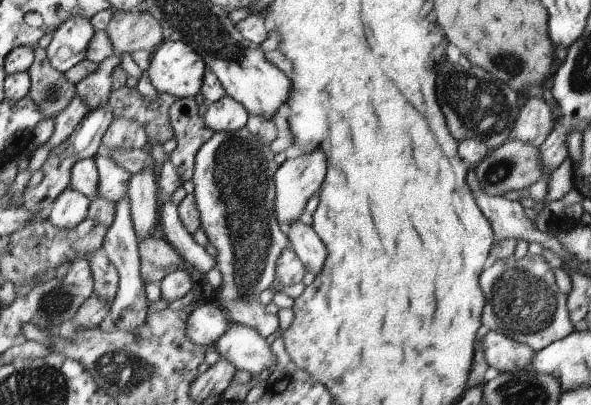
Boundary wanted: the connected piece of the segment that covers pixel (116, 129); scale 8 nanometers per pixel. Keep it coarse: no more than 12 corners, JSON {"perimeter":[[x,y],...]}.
{"perimeter":[[112,118],[101,138],[104,149],[147,148],[137,121]]}

